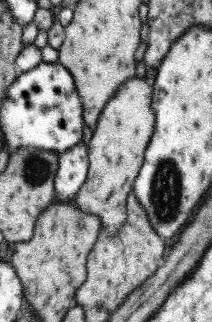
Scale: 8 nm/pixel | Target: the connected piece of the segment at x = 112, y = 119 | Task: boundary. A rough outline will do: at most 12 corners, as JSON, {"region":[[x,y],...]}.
{"region":[[128,79],[99,112],[72,198],[114,234],[154,128]]}

